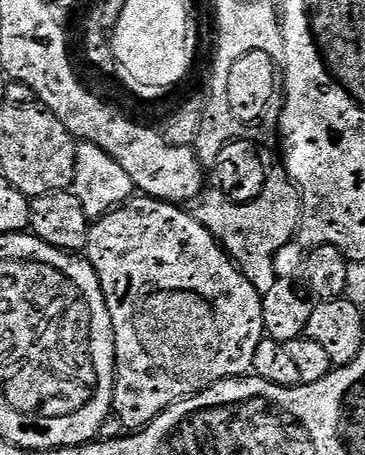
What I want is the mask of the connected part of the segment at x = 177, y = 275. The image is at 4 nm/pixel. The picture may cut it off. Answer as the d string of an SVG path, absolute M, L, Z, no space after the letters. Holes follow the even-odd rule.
M133 195L122 205L109 210L102 217L97 217L91 222L87 232L86 260L96 272L96 278L100 284L100 290L104 296L108 321L112 325L112 338L114 339L114 351L116 352L116 374L110 378L112 382L112 413L122 424L125 430L135 431L143 429L148 422L153 421L161 411L174 405L193 393L209 386L213 381L224 381L227 377L243 377L252 373L253 353L258 343L265 340L264 320L262 319L262 305L260 299L261 290L256 281L251 281L240 272L237 264L225 252L223 246L216 237L206 229L196 215L191 212L183 213L181 206L172 204L171 201L159 201L157 197ZM164 295L186 295L188 299L196 297L204 303L206 309L142 309L150 299L164 297Z

